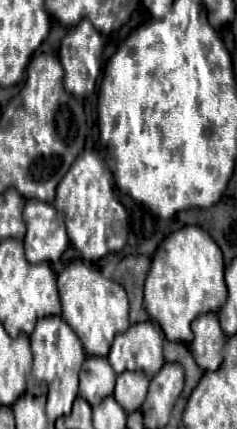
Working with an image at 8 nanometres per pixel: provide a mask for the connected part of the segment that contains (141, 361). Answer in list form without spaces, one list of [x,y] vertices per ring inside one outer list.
[[[152,322],[132,324],[112,342],[108,360],[112,362],[114,372],[142,370],[152,378],[164,364],[162,340],[162,332]]]

